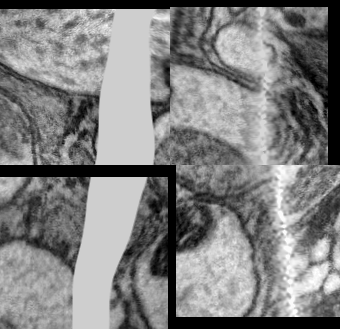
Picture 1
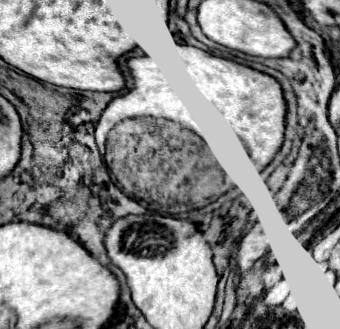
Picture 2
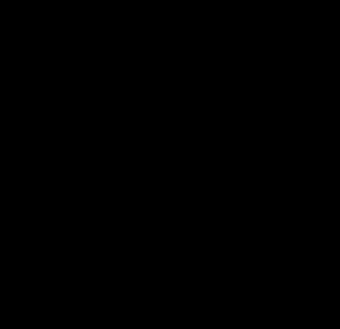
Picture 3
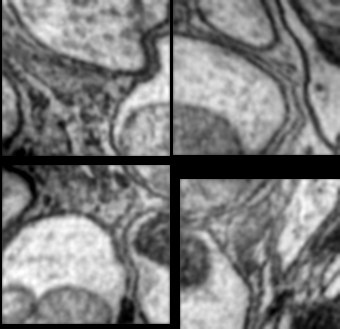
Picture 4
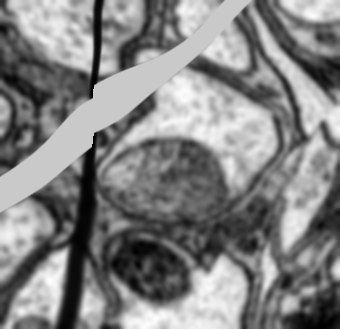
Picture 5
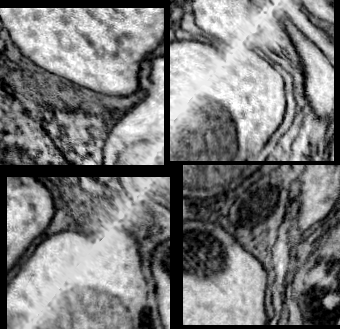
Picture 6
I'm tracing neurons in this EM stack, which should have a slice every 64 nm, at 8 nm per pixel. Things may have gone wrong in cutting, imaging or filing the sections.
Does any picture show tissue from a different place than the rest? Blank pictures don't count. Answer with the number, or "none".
none

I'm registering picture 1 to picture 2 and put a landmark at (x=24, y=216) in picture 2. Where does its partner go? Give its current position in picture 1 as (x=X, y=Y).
(x=28, y=231)

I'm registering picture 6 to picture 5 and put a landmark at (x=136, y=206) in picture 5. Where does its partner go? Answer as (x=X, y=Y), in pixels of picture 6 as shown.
(x=187, y=189)

